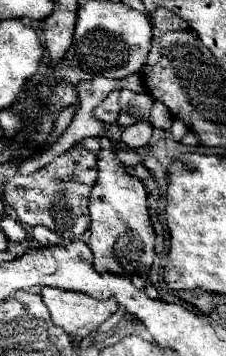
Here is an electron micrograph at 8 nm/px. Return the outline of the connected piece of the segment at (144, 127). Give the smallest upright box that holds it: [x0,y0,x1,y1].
[120,122,154,150]

